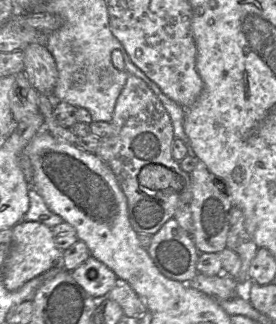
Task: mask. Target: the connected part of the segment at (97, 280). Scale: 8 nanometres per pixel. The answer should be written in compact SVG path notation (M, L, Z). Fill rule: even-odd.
M90 256L71 272L73 279L92 298L106 295L115 285L117 276L104 263Z

